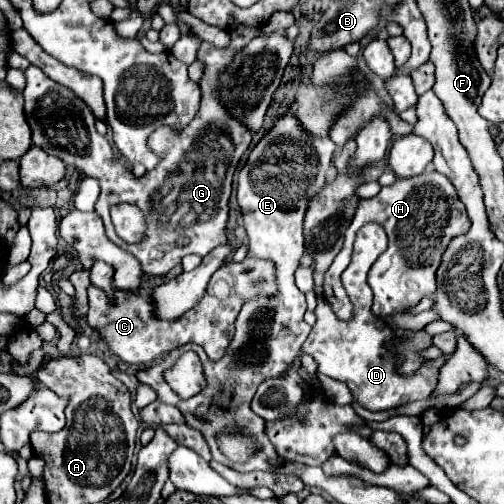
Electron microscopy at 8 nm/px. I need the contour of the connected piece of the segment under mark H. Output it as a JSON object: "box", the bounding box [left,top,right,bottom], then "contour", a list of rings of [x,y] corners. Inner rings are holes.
{"box":[323,172,467,320],"contour":[[[423,172],[419,176],[413,176],[411,180],[397,180],[391,186],[383,186],[377,196],[373,196],[369,200],[359,200],[355,216],[353,216],[353,220],[345,232],[343,250],[337,254],[337,258],[333,260],[329,270],[325,272],[325,286],[323,286],[325,288],[325,294],[323,294],[325,300],[329,302],[329,306],[337,314],[337,318],[343,318],[343,320],[351,318],[353,306],[349,302],[349,296],[347,296],[343,284],[341,284],[341,272],[349,264],[351,250],[353,250],[353,238],[355,238],[357,230],[367,222],[379,222],[387,230],[387,236],[389,236],[389,248],[379,256],[375,266],[371,267],[370,277],[368,277],[368,284],[373,291],[371,312],[375,316],[391,316],[391,314],[403,312],[403,308],[417,304],[423,296],[429,296],[435,290],[435,268],[439,266],[443,248],[447,248],[451,236],[463,234],[467,230],[467,216],[463,216],[463,204],[459,202],[459,196],[457,196],[453,184],[447,180],[447,176],[443,176],[439,172]]]}

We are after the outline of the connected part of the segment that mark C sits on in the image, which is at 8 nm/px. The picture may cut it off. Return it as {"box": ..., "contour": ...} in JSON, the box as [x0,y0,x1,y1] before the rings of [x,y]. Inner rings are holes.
{"box":[87,257,277,364],"contour":[[[247,257],[242,262],[225,262],[209,280],[207,294],[199,300],[199,304],[183,314],[183,318],[174,321],[155,320],[150,316],[150,307],[153,307],[151,291],[143,287],[137,292],[115,292],[117,304],[107,306],[105,292],[97,286],[89,286],[89,318],[87,322],[99,330],[101,338],[109,344],[109,350],[127,364],[149,364],[157,358],[169,354],[171,350],[195,342],[203,346],[211,362],[221,360],[227,354],[227,348],[235,334],[235,318],[245,304],[245,300],[255,298],[259,294],[275,296],[277,282],[275,282],[275,264],[269,260]],[[255,278],[265,278],[265,284],[257,288],[253,282]]]}

